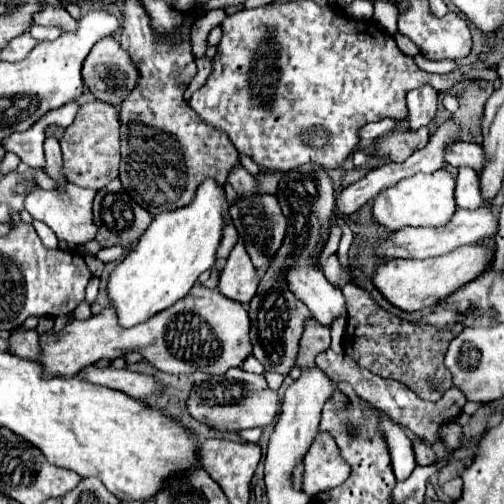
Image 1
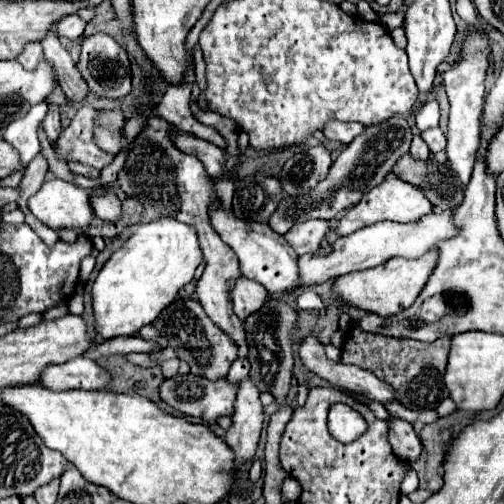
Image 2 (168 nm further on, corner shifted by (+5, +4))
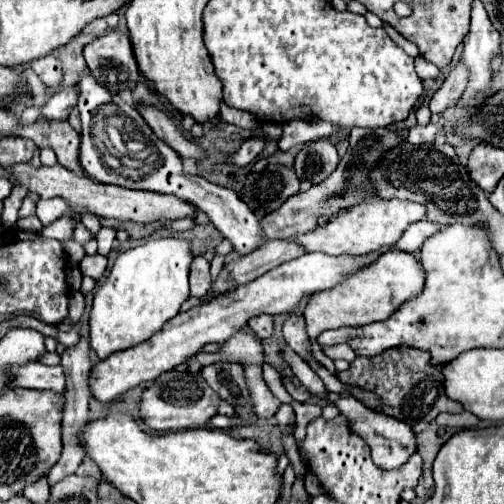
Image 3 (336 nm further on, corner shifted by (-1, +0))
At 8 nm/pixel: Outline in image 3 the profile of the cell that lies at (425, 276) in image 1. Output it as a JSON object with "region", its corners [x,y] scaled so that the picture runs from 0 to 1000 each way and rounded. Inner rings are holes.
{"region":[[[774,494],[758,510],[750,510],[722,542],[706,542],[706,550],[690,550],[675,565],[623,581],[603,617],[611,665],[623,673],[647,653],[671,649],[710,649],[742,637],[770,633],[798,601],[829,589],[841,573],[841,530],[825,506]]]}

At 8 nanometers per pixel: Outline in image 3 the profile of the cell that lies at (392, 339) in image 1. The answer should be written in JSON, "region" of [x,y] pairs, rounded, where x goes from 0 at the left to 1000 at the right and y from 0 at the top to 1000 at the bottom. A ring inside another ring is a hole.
{"region":[[[778,688],[746,708],[710,708],[690,736],[671,740],[671,752],[690,764],[710,764],[750,780],[762,796],[758,819],[786,827],[794,835],[810,835],[813,843],[825,835],[853,839],[873,819],[917,819],[917,804],[897,796],[881,776],[881,744],[877,724],[857,720],[857,704],[849,696],[833,696],[821,688]]]}

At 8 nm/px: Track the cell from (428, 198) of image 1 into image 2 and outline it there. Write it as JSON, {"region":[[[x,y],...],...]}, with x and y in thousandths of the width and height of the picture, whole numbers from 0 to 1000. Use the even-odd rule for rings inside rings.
{"region":[[[766,355],[762,363],[754,363],[750,371],[742,371],[738,379],[730,379],[710,407],[702,407],[698,415],[690,415],[690,423],[671,438],[667,446],[667,462],[679,466],[694,466],[726,446],[750,442],[750,438],[786,438],[786,442],[817,442],[829,438],[837,427],[857,419],[857,403],[841,391],[841,383],[833,375],[825,375],[821,367],[810,367],[806,359],[790,359],[790,355]]]}

